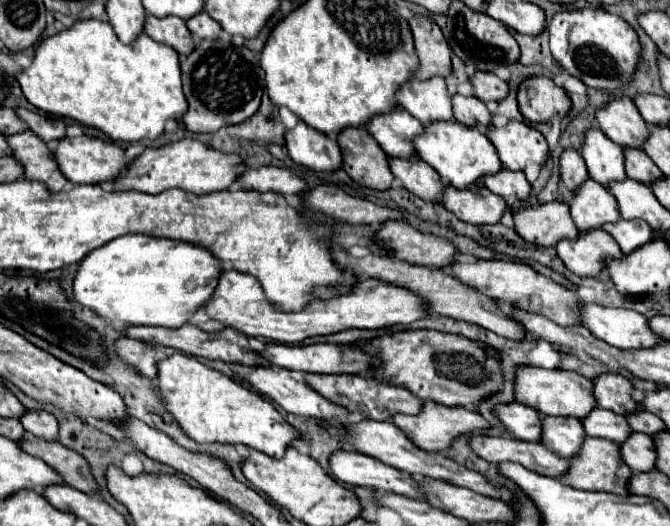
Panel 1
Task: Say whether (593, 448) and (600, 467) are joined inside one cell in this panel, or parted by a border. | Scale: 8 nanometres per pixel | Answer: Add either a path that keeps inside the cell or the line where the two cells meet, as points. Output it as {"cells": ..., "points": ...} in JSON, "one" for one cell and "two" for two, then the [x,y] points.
{"cells":"one","points":[[595,458]]}

